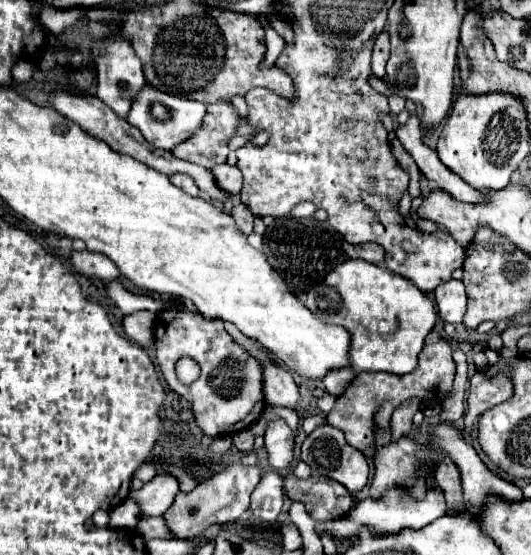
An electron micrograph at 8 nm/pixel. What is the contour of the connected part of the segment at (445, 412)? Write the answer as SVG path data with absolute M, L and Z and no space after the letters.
M456 348L454 360L456 360L456 378L454 378L452 394L450 394L450 398L444 400L442 412L440 412L440 418L444 422L458 422L464 416L464 396L466 396L466 384L468 384L468 374L466 374L468 358L460 348Z

